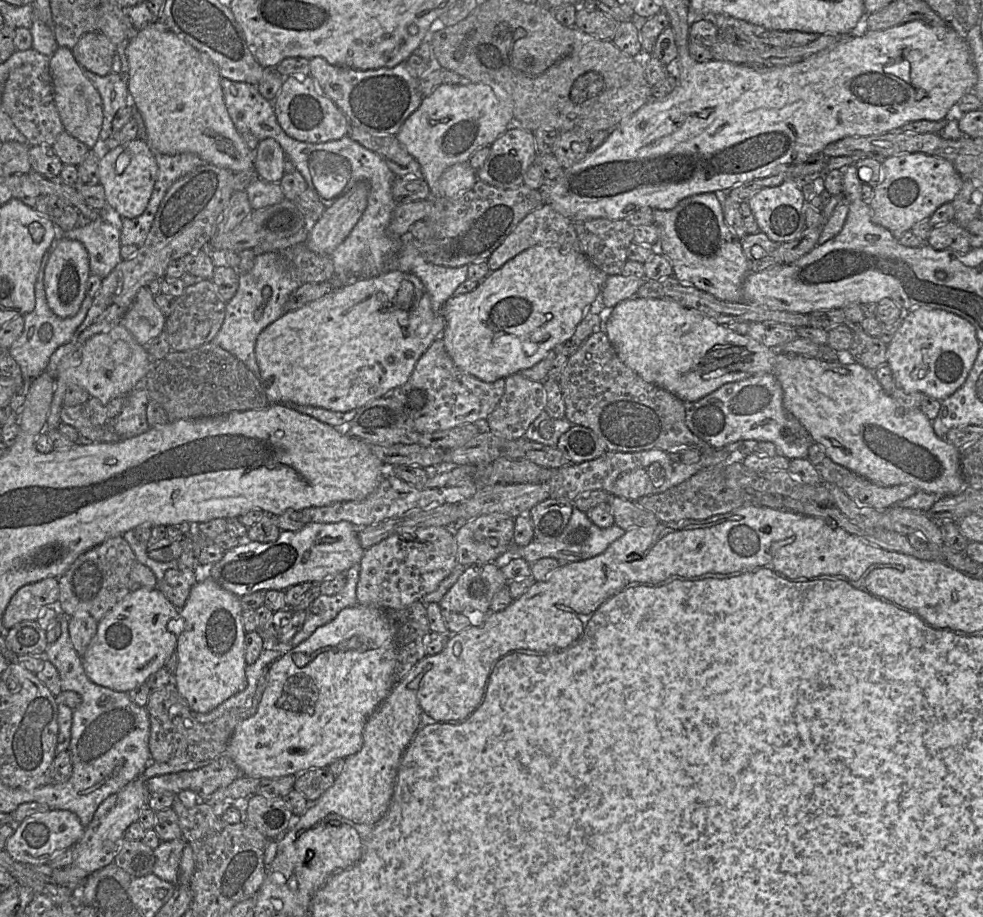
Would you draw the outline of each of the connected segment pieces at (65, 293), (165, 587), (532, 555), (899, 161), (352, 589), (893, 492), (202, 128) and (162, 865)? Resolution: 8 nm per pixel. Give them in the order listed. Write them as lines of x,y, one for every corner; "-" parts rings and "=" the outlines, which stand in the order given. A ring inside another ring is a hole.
67,238
55,240
55,248
45,269
44,285
47,303
57,316
72,317
79,311
86,296
86,283
90,275
89,256
84,245
=
169,569
165,572
164,579
158,582
157,588
176,609
181,610
196,583
194,571
=
574,506
570,520
559,536
551,541
545,542
538,542
533,539
526,546
512,545
512,547
506,551
505,559
523,558
530,564
541,558
555,558
561,564
577,562
603,553
610,546
610,544
622,537
624,533
625,530
616,524
608,528
600,528
596,526
583,511
580,511
=
924,153
888,157
882,161
882,173
883,178
874,187
869,203
872,221
890,231
897,240
916,223
929,220
940,206
951,203
964,180
951,162
=
360,563
347,570
347,583
339,593
332,596
321,594
310,604
305,611
307,616
302,629
289,642
290,649
309,638
317,628
332,621
344,608
357,605
359,575
=
818,443
809,447
807,459
818,471
822,482
837,485
859,505
878,511
887,511
919,491
910,485
879,486
833,462
=
156,20
128,41
126,56
129,64
128,92
134,99
135,109
143,118
146,141
154,152
167,155
194,153
204,163
214,164
232,173
254,167
255,150
247,147
237,131
227,111
219,69
207,54
197,50
=
182,837
171,841
161,841
154,849
155,864
152,873
177,886
180,876
180,860
185,845
186,842

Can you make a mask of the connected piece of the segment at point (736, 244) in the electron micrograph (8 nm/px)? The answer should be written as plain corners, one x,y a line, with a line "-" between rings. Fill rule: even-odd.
704,193
681,200
672,210
653,210
659,230
657,249
671,263
673,276
683,284
708,292
719,300
745,302
743,283
749,273
739,240
724,220
724,193

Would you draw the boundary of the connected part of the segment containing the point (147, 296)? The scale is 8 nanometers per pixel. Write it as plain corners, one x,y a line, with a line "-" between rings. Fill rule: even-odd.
147,287
138,290
135,300
121,319
136,342
146,346
165,330
166,317
155,304
154,296

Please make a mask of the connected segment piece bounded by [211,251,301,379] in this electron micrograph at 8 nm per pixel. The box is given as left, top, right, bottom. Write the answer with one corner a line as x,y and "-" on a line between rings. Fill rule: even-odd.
265,252
256,256
252,269
239,275
239,284
233,298
226,303
222,326
211,342
228,351
260,379
260,370
255,355
255,343
258,335
272,322
284,314
284,305
290,294
301,283
293,279
284,265
280,252
-
270,287
272,295
264,300
262,290

